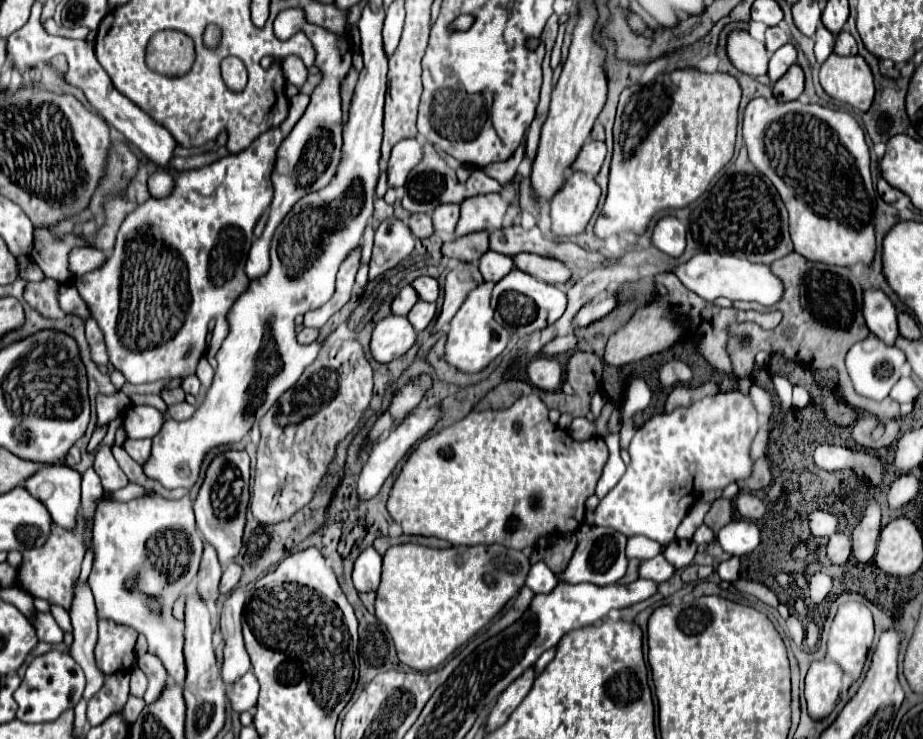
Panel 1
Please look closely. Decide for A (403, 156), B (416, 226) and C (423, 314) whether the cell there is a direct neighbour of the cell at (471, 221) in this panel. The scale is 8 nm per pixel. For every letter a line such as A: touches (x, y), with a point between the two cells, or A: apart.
A: apart
B: apart
C: apart

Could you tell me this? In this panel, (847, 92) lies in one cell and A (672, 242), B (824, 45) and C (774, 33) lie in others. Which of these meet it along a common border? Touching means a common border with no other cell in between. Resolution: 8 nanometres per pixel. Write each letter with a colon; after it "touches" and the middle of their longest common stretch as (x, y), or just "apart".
A: apart
B: touches (827, 57)
C: apart

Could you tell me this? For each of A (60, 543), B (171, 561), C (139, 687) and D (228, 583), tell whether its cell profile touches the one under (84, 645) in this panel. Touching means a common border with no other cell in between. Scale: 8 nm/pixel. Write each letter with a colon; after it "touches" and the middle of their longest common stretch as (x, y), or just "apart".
A: touches (73, 595)
B: touches (93, 600)
C: apart
D: apart

